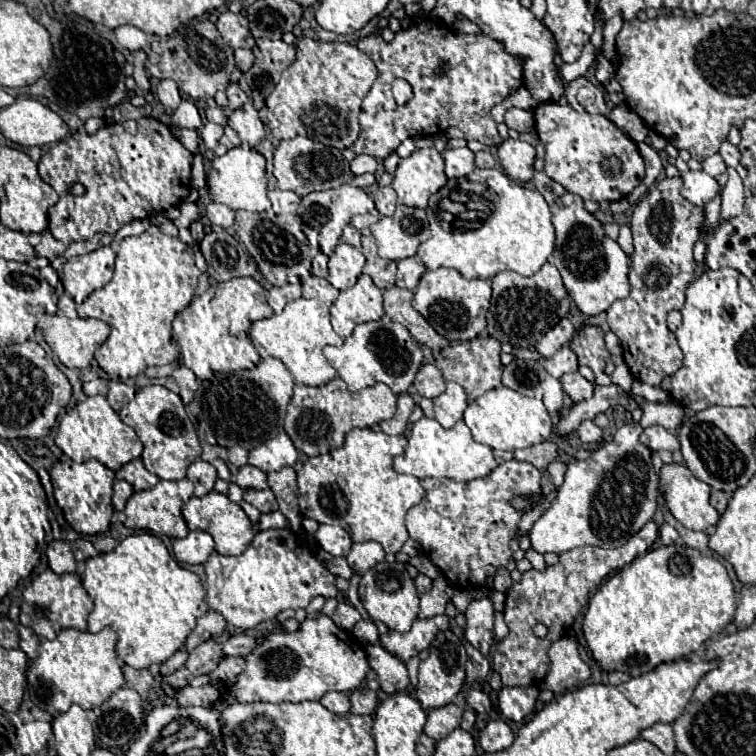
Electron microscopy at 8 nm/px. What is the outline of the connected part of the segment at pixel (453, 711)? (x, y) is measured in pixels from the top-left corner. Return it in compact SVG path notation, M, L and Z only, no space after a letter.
M446 704L442 708L432 708L428 712L428 722L424 726L424 732L440 742L442 738L446 738L452 730L456 730L460 726L462 720L462 708L458 708L456 704Z

